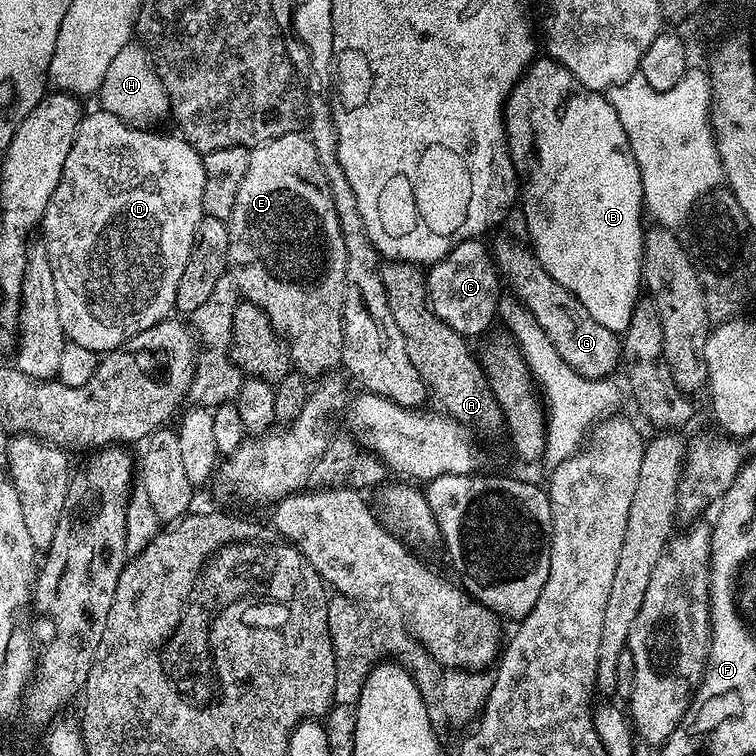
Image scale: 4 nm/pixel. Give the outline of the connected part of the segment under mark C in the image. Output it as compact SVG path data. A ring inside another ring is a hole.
M473 238L454 246L450 254L431 265L426 272L428 283L428 307L434 314L445 317L464 330L479 327L497 314L502 297L502 277L496 271L496 262L487 243Z

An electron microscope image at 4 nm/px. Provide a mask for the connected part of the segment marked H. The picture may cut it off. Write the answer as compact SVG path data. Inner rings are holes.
M136 40L118 50L117 57L110 62L98 93L99 100L103 111L131 124L151 124L154 120L166 118L171 111L168 95L151 57L144 45Z

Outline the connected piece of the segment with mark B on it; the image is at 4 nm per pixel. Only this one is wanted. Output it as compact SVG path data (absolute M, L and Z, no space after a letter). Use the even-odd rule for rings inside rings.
M543 58L533 59L529 64L528 69L520 75L520 81L512 88L512 93L509 94L508 100L504 103L504 136L508 139L508 153L516 167L516 174L519 183L522 185L522 204L524 200L524 220L528 223L528 236L530 247L536 253L538 262L546 270L546 274L550 274L550 278L554 278L554 282L558 282L558 286L566 286L566 290L570 290L570 294L574 294L574 298L578 298L578 302L582 302L582 306L586 306L586 310L590 310L590 315L597 318L602 318L602 322L606 322L606 326L614 326L621 330L627 330L628 327L636 320L634 318L634 306L636 301L642 296L642 277L644 274L644 233L646 231L646 209L644 207L644 191L642 190L642 174L638 168L638 162L634 158L634 154L630 150L630 142L626 138L626 130L622 130L622 121L618 118L618 110L614 110L614 106L608 101L607 95L603 92L595 92L586 86L582 86L582 82L578 82L578 78L574 78L574 74L570 74L570 70L566 70L554 59Z

